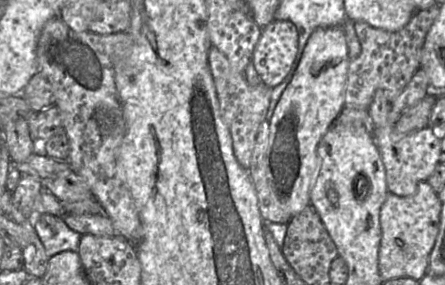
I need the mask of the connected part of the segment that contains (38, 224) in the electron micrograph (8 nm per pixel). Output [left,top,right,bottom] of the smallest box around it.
[33,216,82,259]

